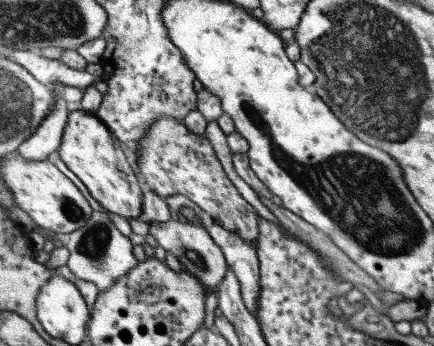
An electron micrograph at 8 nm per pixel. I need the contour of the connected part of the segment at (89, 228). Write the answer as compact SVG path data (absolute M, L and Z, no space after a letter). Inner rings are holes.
M91 211L88 221L72 231L64 238L64 247L68 250L68 259L65 263L74 277L91 281L96 285L98 292L105 291L121 275L124 275L136 260L132 256L132 245L128 237L121 235L104 212Z

